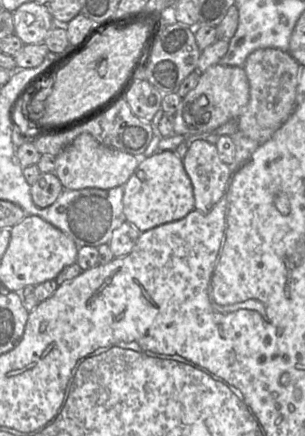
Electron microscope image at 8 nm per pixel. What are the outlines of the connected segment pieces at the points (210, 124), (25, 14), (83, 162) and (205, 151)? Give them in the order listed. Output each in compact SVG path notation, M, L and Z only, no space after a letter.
M217 63L201 73L196 87L182 98L174 114L174 133L191 136L212 132L228 121L237 120L248 102L249 82L244 67Z
M33 1L19 6L13 14L14 34L25 44L41 44L54 26L46 5Z
M83 133L56 156L55 174L66 190L97 188L108 190L124 186L136 171L140 157L107 147L92 135Z
M205 140L191 142L182 161L193 186L195 209L208 213L227 190L231 165L220 159L215 144Z

